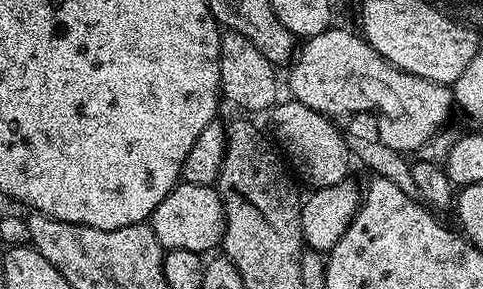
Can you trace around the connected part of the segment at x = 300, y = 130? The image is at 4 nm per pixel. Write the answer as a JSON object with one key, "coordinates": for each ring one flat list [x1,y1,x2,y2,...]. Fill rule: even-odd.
{"coordinates":[[286,100,272,108,271,125,276,137,274,140,296,176,316,190,344,182,348,178,349,163,353,161,344,132,336,128,328,116,321,115,297,100]]}

